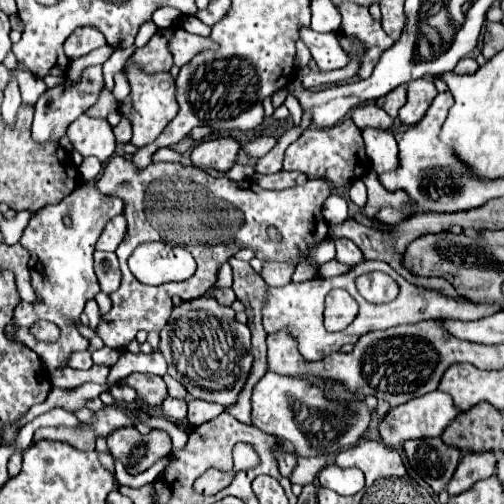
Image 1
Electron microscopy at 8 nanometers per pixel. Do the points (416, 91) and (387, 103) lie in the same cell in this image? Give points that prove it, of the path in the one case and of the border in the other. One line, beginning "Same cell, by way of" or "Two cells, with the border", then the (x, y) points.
Two cells, with the border (398, 118), (399, 110), (405, 105), (406, 102), (406, 85)

